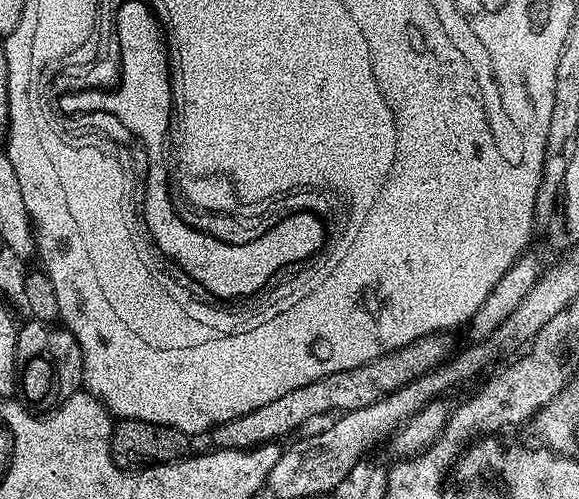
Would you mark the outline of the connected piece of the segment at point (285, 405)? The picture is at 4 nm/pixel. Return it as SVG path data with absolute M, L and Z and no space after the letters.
M444 334L423 336L412 344L402 346L382 358L376 358L374 362L356 366L354 370L338 370L338 374L326 374L318 378L318 382L310 382L310 386L298 386L298 390L290 390L290 394L282 394L282 398L266 402L266 406L258 406L258 410L250 410L250 414L242 414L213 428L210 433L211 447L254 448L258 444L279 441L279 436L291 437L295 428L302 427L315 416L324 416L327 412L343 414L370 406L444 364L449 355L448 339L450 338Z

